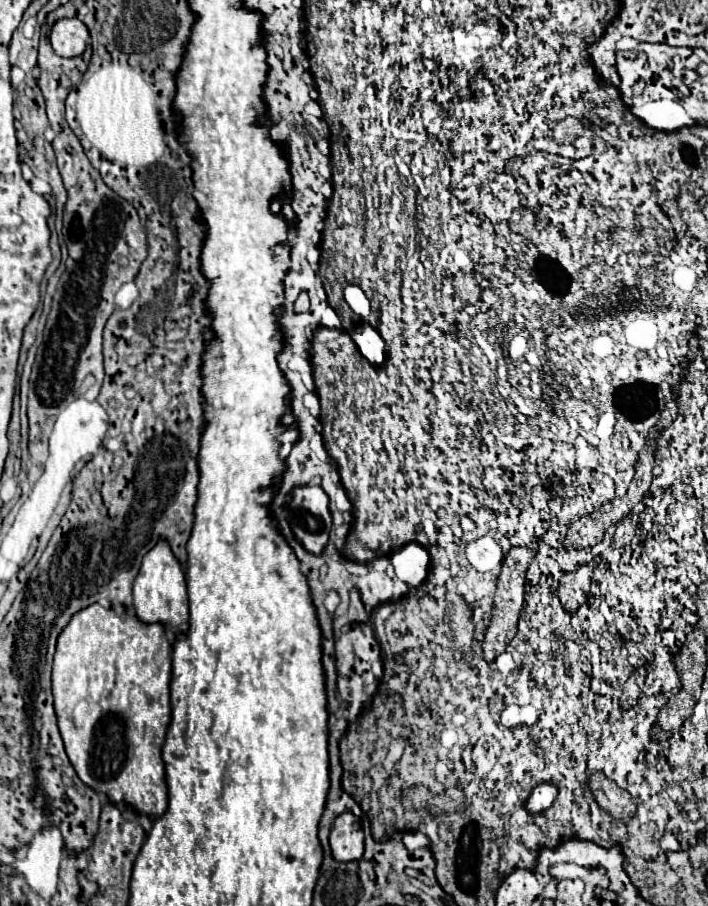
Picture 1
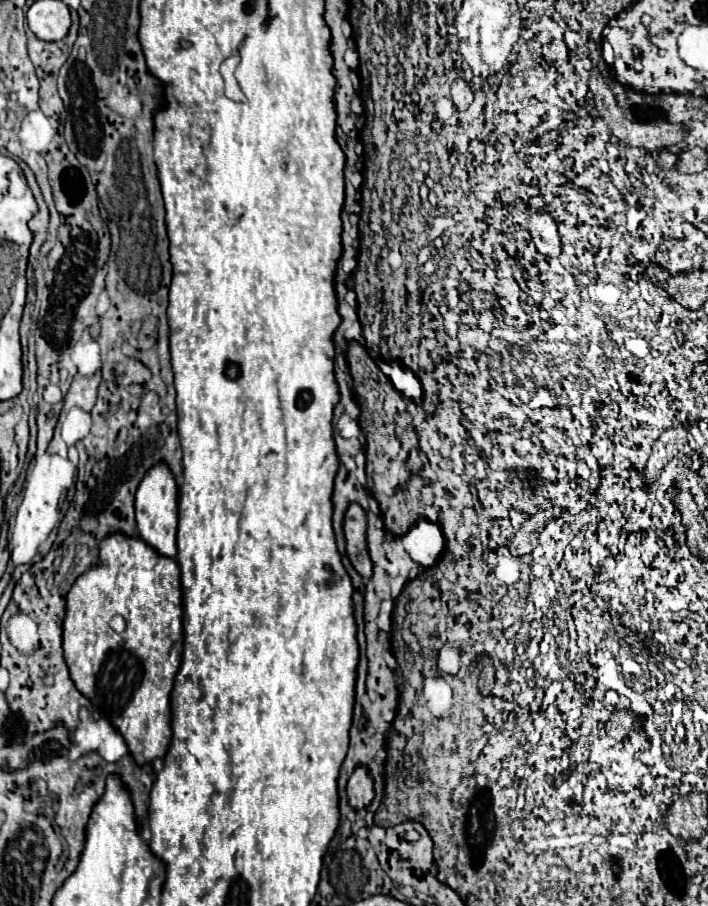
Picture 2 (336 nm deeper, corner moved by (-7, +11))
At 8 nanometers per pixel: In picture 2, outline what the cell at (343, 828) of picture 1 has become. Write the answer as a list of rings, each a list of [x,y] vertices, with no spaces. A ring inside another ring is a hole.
[[[360,766],[360,768],[354,770],[354,774],[352,774],[350,780],[348,780],[346,792],[348,792],[348,804],[350,804],[356,812],[360,812],[360,810],[364,810],[366,806],[370,806],[370,802],[372,802],[372,798],[374,798],[374,782],[372,782],[372,778],[368,776],[366,768]]]

